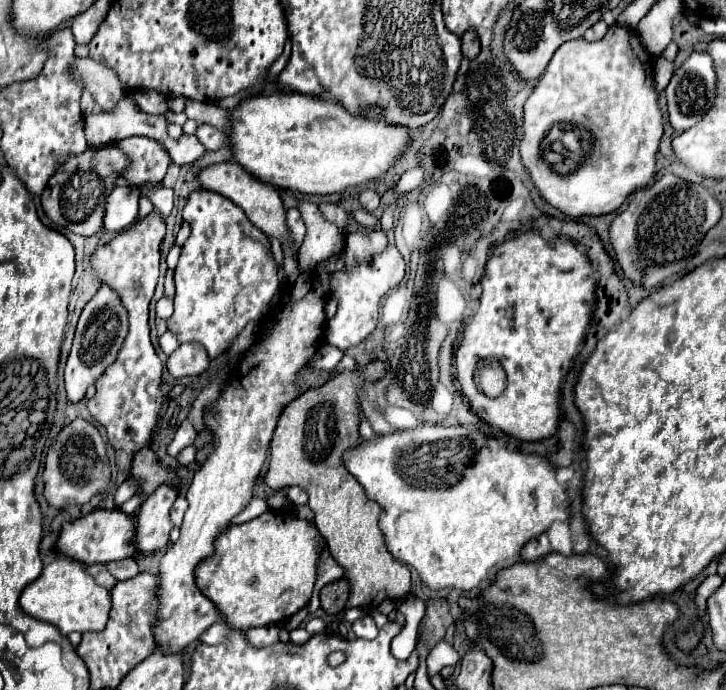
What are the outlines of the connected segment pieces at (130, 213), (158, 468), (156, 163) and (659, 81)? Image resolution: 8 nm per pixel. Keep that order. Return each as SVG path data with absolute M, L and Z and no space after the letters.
M116 187L106 199L104 229L106 231L124 231L128 229L138 215L138 189L136 187Z
M146 447L138 457L134 457L132 461L132 477L136 477L142 485L140 485L140 491L144 495L150 495L154 489L158 489L160 485L172 485L178 475L174 471L166 471L158 459L154 457L152 449Z
M128 137L116 143L132 161L124 173L130 183L138 185L144 181L162 181L166 167L170 165L170 155L160 141L150 137Z
M658 57L656 59L656 75L654 75L658 91L662 91L668 85L672 73L674 73L674 63L670 59L666 59L666 57Z

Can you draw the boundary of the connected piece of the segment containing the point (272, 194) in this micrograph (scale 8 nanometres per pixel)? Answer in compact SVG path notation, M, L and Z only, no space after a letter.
M234 161L214 163L214 165L210 165L210 167L202 169L202 171L198 171L196 179L198 179L198 183L200 183L202 189L212 191L212 193L218 193L218 195L230 199L232 203L236 203L236 205L246 213L246 217L248 217L260 231L264 231L270 239L278 239L282 247L284 247L284 245L290 245L290 247L292 247L292 257L298 261L298 249L296 249L294 239L290 237L290 231L288 231L288 227L286 227L286 209L284 209L284 205L282 205L282 199L280 199L278 191L276 191L272 185L268 185L268 183L264 183L264 181L258 183L258 179L256 179L254 175L250 175L242 165L238 165L238 163L234 163Z

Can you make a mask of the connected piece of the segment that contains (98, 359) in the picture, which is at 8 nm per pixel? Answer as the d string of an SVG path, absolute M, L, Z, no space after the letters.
M100 285L98 293L86 303L86 309L82 309L80 313L72 351L68 357L68 369L64 369L66 393L68 393L70 403L82 401L86 395L86 389L96 383L96 379L106 371L108 365L116 361L118 349L126 333L128 333L128 313L122 307L118 293L108 285Z

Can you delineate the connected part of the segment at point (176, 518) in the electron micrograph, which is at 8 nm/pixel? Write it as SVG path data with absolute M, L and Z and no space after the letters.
M180 493L178 499L176 499L176 503L174 503L174 507L172 507L172 521L174 521L176 527L182 525L182 517L184 517L184 513L186 513L186 509L188 509L188 501L186 501L186 497Z

